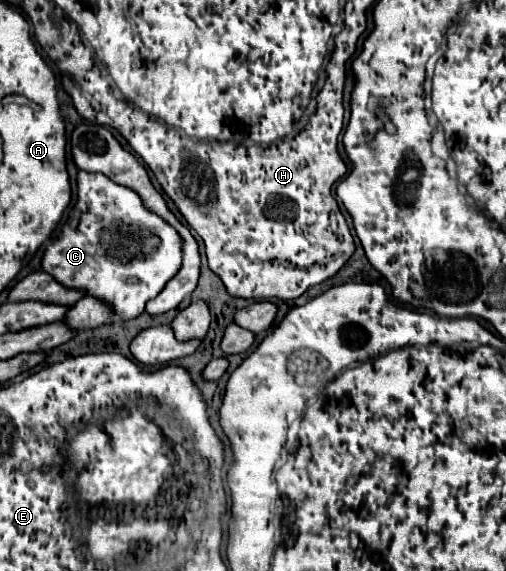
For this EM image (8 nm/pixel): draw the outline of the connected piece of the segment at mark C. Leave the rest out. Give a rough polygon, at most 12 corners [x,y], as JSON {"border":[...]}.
{"border":[[79,170],[41,270],[133,320],[181,268],[179,234]]}

